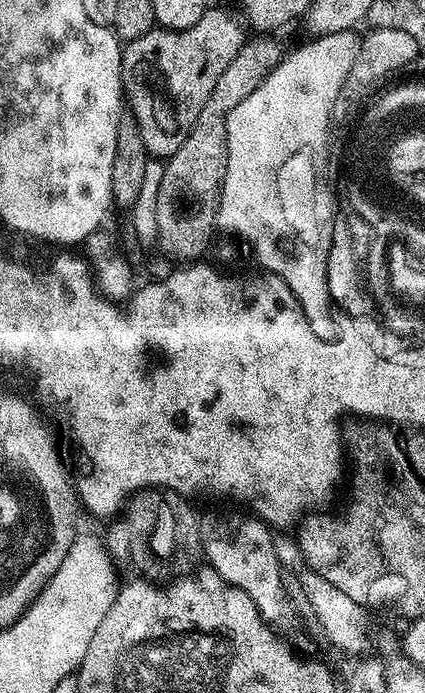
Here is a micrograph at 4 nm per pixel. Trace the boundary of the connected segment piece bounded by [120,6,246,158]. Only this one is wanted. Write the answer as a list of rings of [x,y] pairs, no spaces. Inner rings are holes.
[[[212,6],[192,28],[170,30],[153,26],[146,34],[123,45],[120,86],[124,90],[127,111],[136,120],[136,129],[149,157],[170,157],[182,142],[186,142],[222,70],[226,70],[226,66],[234,62],[238,50],[242,50],[246,33],[240,29],[241,21],[237,20]]]

